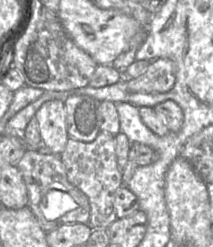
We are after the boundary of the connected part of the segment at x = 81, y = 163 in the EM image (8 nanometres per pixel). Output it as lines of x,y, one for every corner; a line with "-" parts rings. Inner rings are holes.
100,132
92,142
82,142
69,138
60,154
68,181
83,192
90,203
88,224
92,229
108,228
118,219
114,210
114,197
118,188
125,186
118,166
114,136

